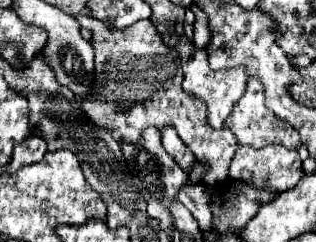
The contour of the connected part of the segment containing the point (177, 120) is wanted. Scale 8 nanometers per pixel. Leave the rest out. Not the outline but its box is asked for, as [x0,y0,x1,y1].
[76,16,238,186]

